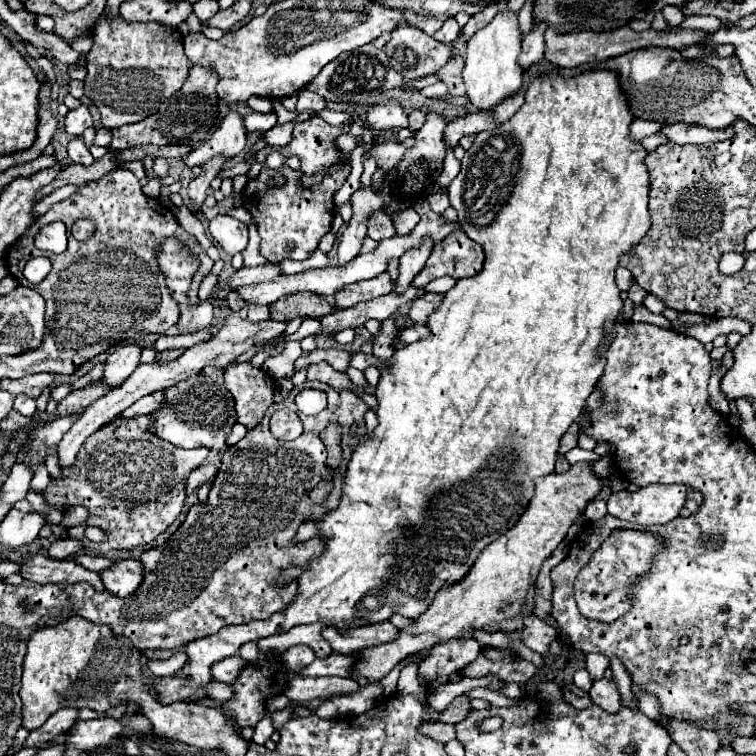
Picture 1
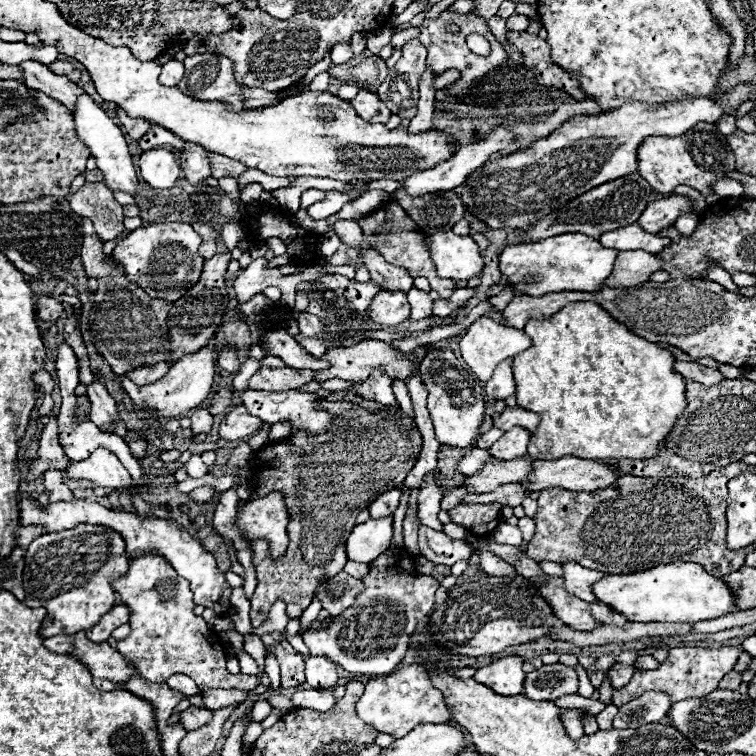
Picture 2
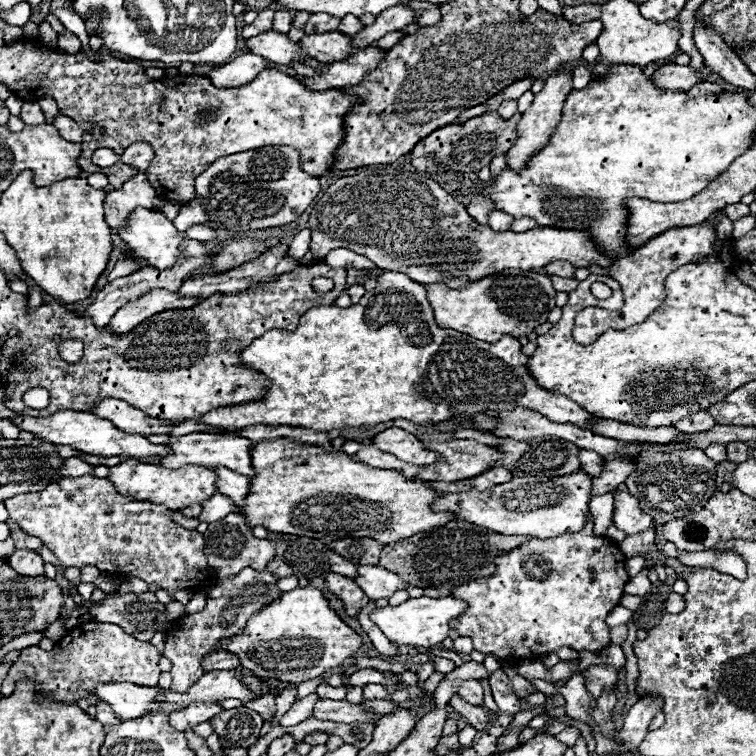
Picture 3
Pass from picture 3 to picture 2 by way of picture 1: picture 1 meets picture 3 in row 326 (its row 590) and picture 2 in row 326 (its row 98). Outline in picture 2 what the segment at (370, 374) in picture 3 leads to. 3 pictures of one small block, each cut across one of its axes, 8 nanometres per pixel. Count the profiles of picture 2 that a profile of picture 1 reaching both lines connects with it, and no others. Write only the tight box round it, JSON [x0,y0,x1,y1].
[514,302,686,460]

